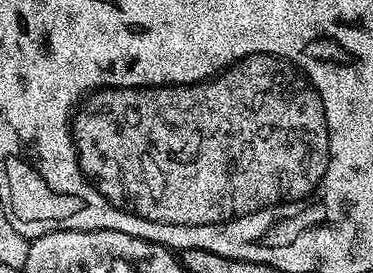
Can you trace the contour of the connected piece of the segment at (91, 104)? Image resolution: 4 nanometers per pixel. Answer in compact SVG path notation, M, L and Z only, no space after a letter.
M267 52L246 56L230 68L224 68L218 76L212 76L200 84L173 84L165 88L100 88L98 92L90 93L74 113L71 132L75 137L75 151L79 154L80 170L114 208L124 208L126 212L132 212L149 222L194 228L223 224L234 216L253 214L262 208L270 208L287 201L306 201L322 182L331 157L327 115L317 90L290 60L271 56Z

